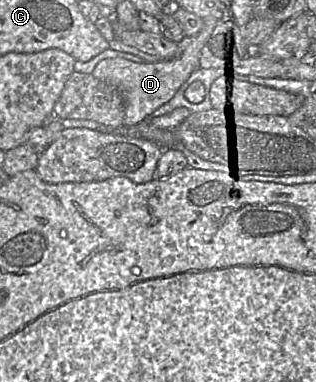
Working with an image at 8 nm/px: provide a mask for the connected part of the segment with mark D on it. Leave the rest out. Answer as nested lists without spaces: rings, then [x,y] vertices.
[[[206,18],[203,21],[203,27],[196,35],[184,37],[182,42],[177,44],[177,55],[169,60],[139,64],[123,58],[113,58],[102,60],[95,66],[92,75],[116,87],[124,99],[124,126],[136,126],[150,118],[149,115],[167,103],[179,87],[199,68],[200,52],[217,23],[213,18]]]

